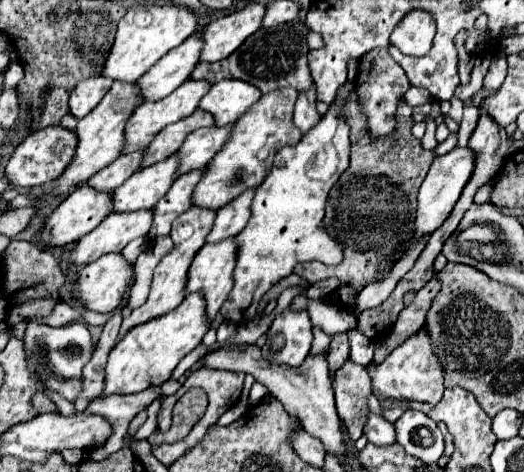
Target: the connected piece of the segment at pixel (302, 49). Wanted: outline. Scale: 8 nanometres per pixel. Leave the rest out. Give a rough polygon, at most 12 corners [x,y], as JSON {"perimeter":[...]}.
{"perimeter":[[308,27],[258,29],[192,77],[242,79],[262,93],[316,89]]}

